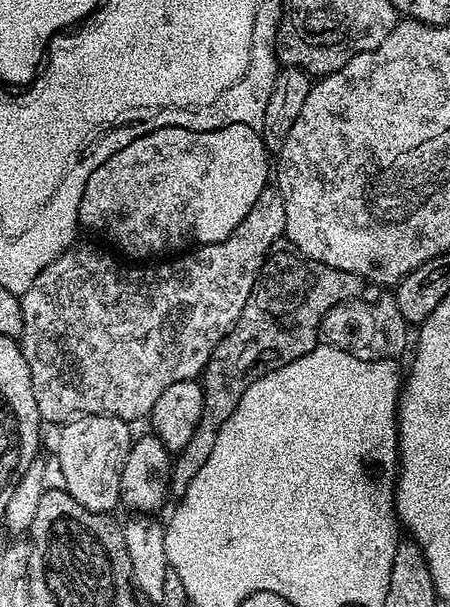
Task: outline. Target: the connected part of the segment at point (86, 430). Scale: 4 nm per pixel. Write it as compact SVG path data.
M86 416L67 423L68 435L60 442L58 455L65 476L64 490L84 510L107 515L122 502L120 477L132 451L134 439L127 421L114 416Z

